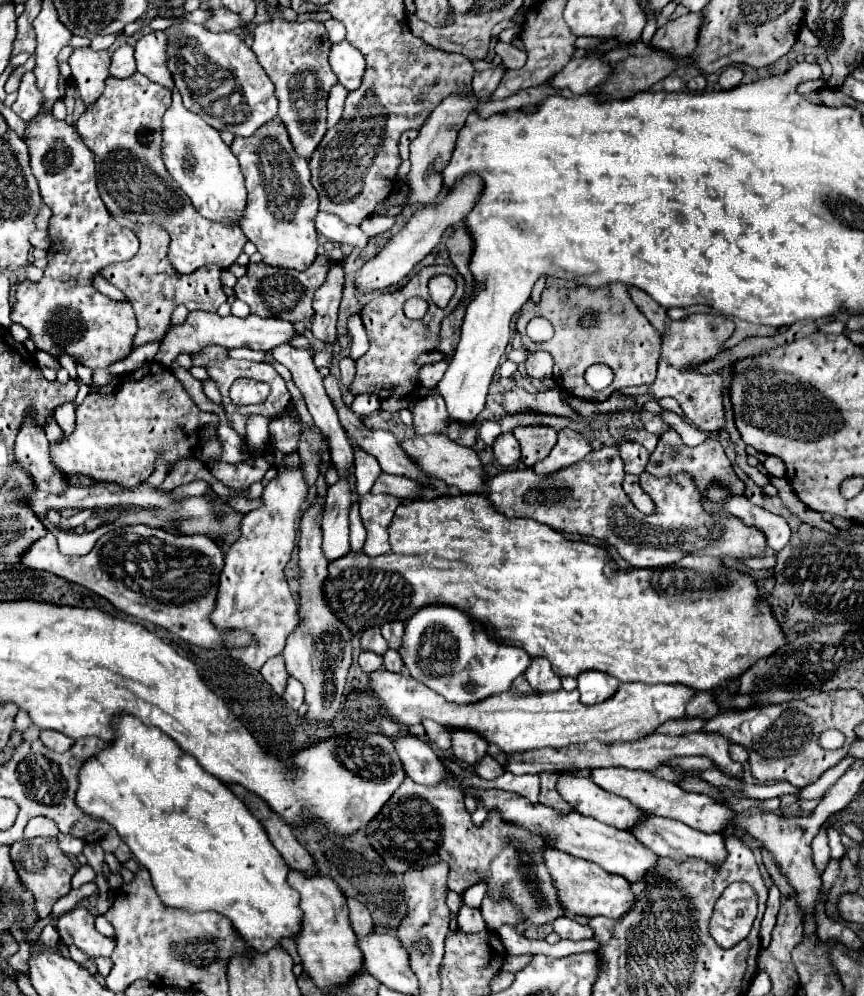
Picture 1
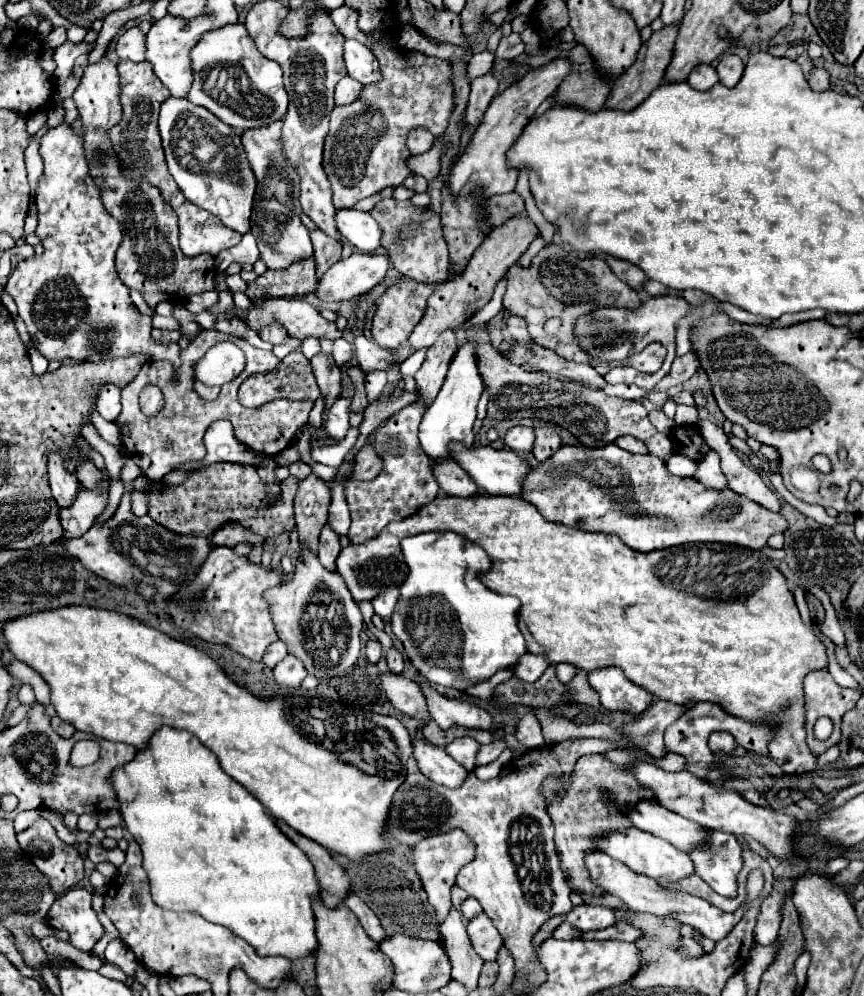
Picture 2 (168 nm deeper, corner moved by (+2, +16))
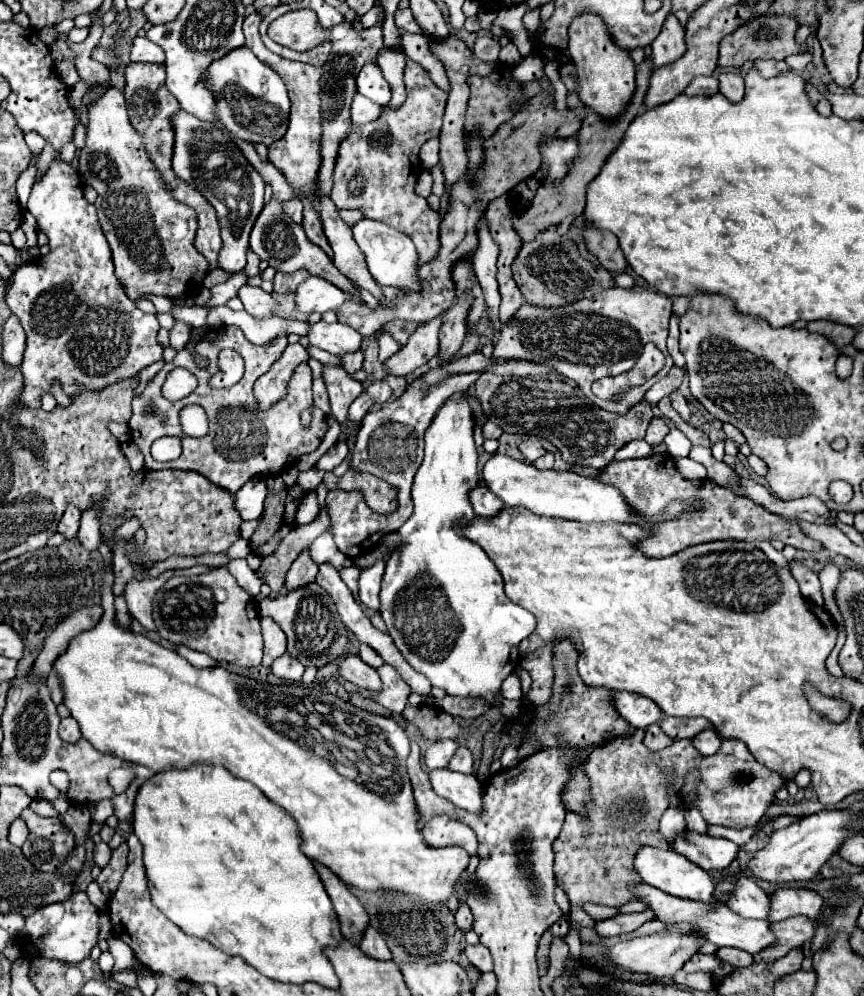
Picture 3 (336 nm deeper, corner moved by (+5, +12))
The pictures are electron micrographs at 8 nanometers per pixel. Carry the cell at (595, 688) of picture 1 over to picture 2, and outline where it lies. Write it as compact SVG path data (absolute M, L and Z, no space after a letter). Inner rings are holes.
M618 668L594 670L588 674L588 682L600 694L602 706L614 712L628 712L638 716L654 702L650 692L626 680Z

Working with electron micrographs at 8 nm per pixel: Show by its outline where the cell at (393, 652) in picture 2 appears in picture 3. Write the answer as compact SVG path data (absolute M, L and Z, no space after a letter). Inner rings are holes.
M383 664L379 668L379 674L381 674L381 680L383 680L383 690L379 694L363 692L363 696L377 700L381 706L389 708L395 714L401 714L405 710L407 696L411 694L411 688L401 680L401 676L397 676L397 670L389 664Z

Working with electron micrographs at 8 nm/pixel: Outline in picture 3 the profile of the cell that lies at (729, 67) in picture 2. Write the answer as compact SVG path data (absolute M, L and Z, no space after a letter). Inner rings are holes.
M721 72L719 74L719 92L727 96L731 102L739 102L743 98L743 78L739 72Z

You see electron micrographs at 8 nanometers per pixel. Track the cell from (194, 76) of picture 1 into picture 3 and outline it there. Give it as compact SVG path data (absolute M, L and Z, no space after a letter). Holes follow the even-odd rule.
M247 46L235 48L205 68L205 86L215 96L215 118L245 142L273 144L289 124L289 98L283 78L265 66Z

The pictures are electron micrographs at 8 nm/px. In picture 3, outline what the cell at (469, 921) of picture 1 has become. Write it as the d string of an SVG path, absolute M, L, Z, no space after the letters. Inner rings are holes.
M481 942L479 944L467 944L465 946L465 956L469 958L469 962L479 970L479 972L491 972L493 970L493 958L491 958L491 952L487 946L483 946Z

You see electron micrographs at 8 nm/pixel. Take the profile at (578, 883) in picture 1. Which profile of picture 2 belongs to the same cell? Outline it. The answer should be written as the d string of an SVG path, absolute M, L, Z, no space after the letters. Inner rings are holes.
M592 852L592 854L588 854L586 856L586 866L590 870L590 880L594 884L600 884L608 894L614 894L620 900L624 900L634 912L646 912L646 914L654 914L654 916L670 916L670 918L674 918L674 920L678 920L682 924L688 924L688 926L700 930L706 938L714 940L714 942L718 942L724 936L728 936L728 932L734 928L734 924L740 922L745 909L759 896L760 888L764 884L763 874L760 874L760 870L752 870L746 885L746 904L740 906L734 914L726 914L726 912L722 912L720 908L716 908L714 904L710 904L704 898L698 898L698 896L692 896L692 894L686 894L686 892L680 892L680 890L664 888L656 880L632 872L628 866L612 860L604 852Z

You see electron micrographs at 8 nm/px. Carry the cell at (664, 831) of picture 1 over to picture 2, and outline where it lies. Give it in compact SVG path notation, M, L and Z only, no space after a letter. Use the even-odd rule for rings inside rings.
M714 832L712 844L690 852L696 874L710 884L714 892L726 898L736 898L738 872L742 870L742 844L734 834Z

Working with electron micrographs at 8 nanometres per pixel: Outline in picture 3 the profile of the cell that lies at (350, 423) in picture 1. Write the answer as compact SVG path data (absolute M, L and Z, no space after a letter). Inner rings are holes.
M481 482L469 490L469 502L477 516L493 516L503 510L503 502L493 496L493 492L489 492Z

